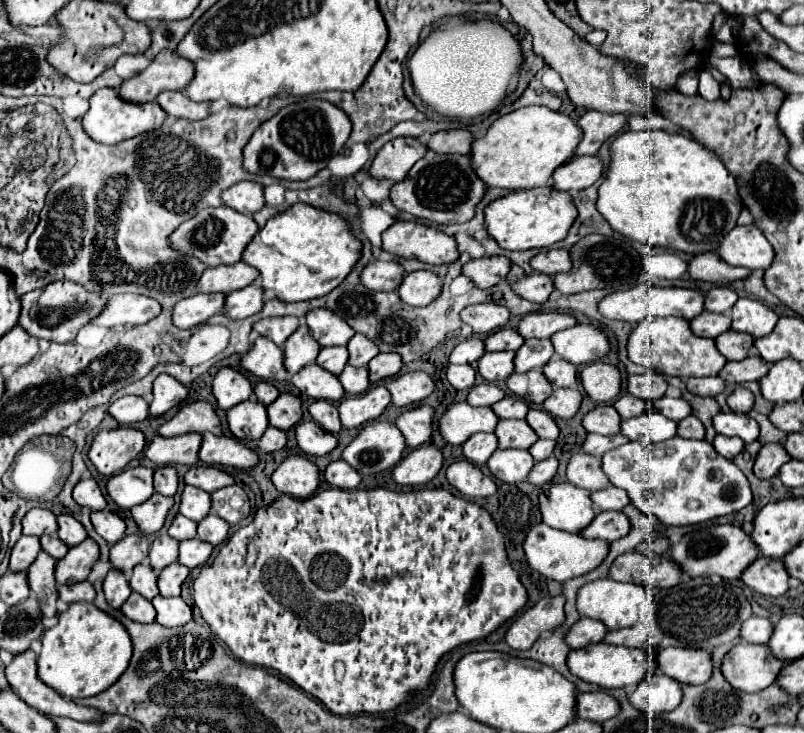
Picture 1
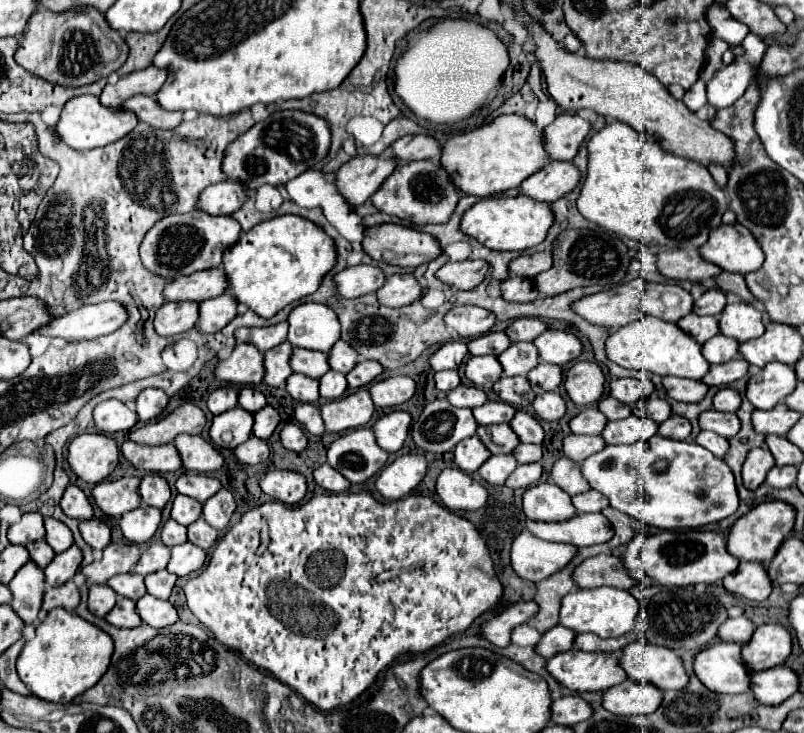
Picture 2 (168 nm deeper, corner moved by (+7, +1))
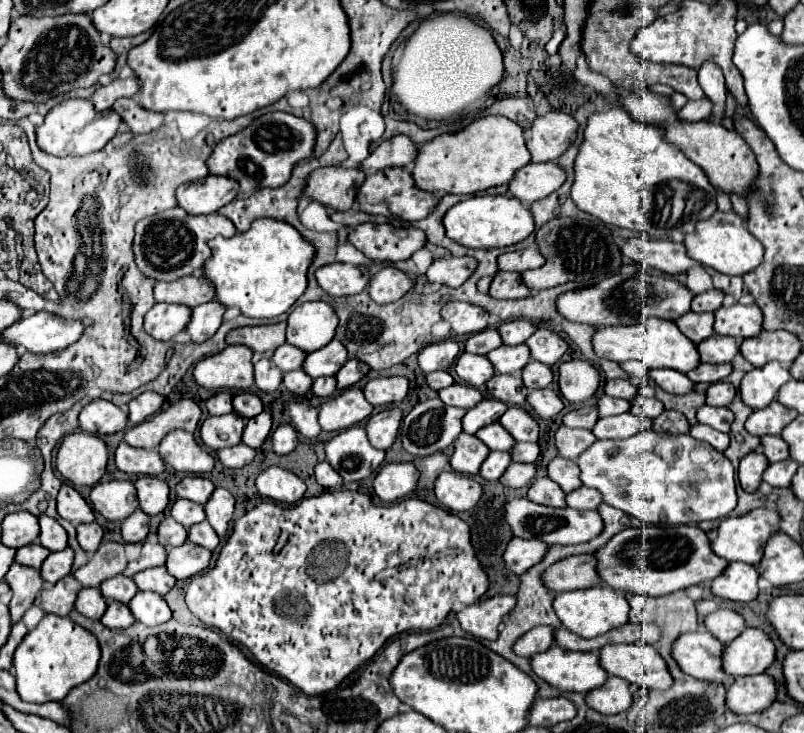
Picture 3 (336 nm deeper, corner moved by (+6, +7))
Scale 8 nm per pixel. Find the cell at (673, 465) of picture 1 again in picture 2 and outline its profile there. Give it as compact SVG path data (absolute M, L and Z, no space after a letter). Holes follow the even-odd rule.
M651 436L635 444L605 446L581 466L589 486L607 496L609 504L659 530L701 528L719 522L739 508L735 478L729 466L703 446L687 440Z

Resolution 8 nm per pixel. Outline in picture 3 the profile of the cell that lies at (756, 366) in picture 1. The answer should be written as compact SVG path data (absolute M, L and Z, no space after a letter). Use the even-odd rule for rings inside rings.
M700 364L698 368L694 368L692 372L688 372L686 376L692 382L720 382L724 378L728 378L732 372L732 364Z

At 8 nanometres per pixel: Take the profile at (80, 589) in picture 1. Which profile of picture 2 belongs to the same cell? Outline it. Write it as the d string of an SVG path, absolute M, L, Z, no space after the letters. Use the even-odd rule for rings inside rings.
M73 580L65 582L63 586L57 588L47 588L43 596L43 610L53 610L53 608L65 608L65 610L75 610L79 604L79 590Z

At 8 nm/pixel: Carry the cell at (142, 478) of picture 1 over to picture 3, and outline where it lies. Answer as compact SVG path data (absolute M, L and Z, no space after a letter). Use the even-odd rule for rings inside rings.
M132 480L100 482L92 488L90 500L106 520L124 520L138 508L138 496Z

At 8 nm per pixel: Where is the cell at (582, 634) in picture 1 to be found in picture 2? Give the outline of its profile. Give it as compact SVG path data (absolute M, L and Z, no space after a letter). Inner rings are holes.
M555 626L541 636L541 640L535 644L535 652L543 658L551 658L559 652L567 652L573 646L573 638L575 638L573 630L565 626Z

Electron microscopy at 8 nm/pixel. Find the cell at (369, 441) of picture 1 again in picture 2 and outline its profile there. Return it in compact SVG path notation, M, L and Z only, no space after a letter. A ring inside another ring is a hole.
M357 428L329 446L329 464L343 474L351 484L361 484L375 476L385 464L389 454L381 450L369 428Z

